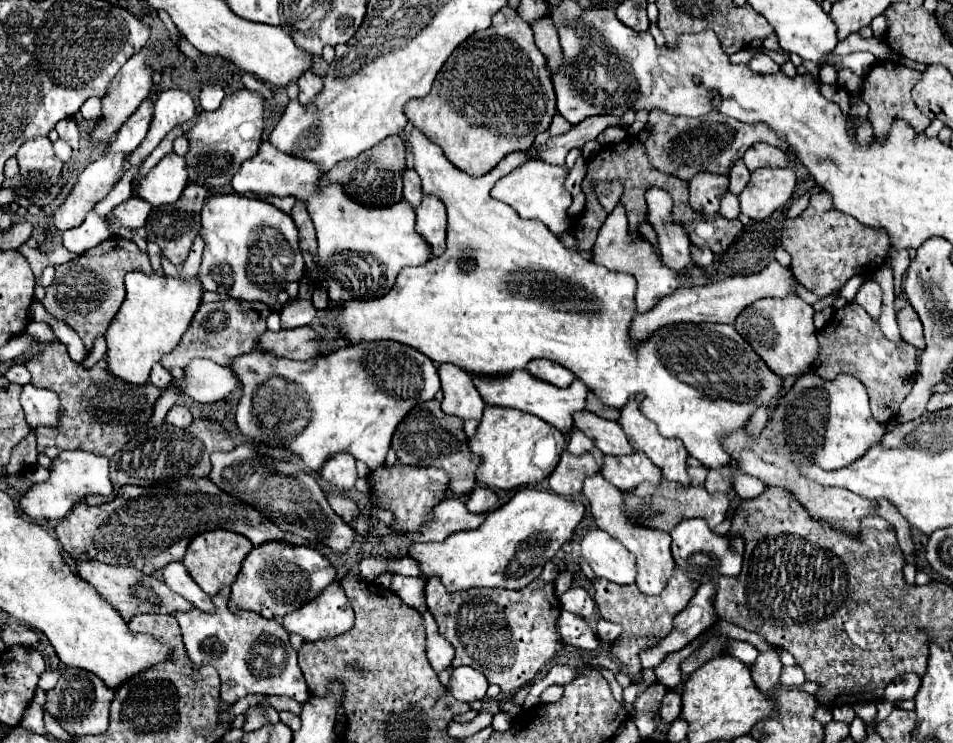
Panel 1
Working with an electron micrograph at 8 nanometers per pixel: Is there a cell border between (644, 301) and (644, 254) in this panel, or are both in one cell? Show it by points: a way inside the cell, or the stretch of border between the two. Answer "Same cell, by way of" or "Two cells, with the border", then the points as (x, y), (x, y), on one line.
Same cell, by way of (652, 277)

